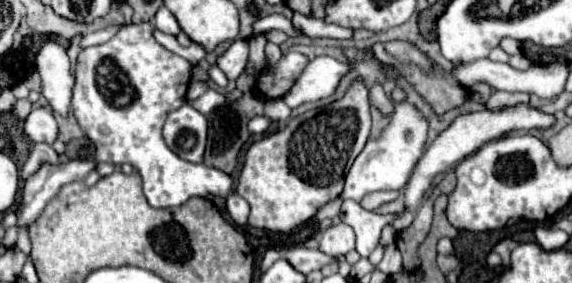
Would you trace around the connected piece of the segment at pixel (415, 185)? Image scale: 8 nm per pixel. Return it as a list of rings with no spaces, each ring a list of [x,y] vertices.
[[[518,105],[518,107],[510,107],[510,109],[502,109],[502,111],[482,111],[482,113],[466,113],[460,115],[430,147],[428,151],[420,157],[420,161],[414,167],[414,173],[406,185],[406,211],[416,211],[422,201],[424,201],[424,193],[426,189],[432,185],[434,175],[438,173],[446,173],[450,169],[450,165],[454,165],[456,161],[468,157],[472,151],[480,149],[484,143],[500,139],[502,135],[510,133],[512,129],[516,131],[528,131],[528,129],[546,129],[554,123],[552,115],[540,113],[538,109],[530,107],[530,105]]]

